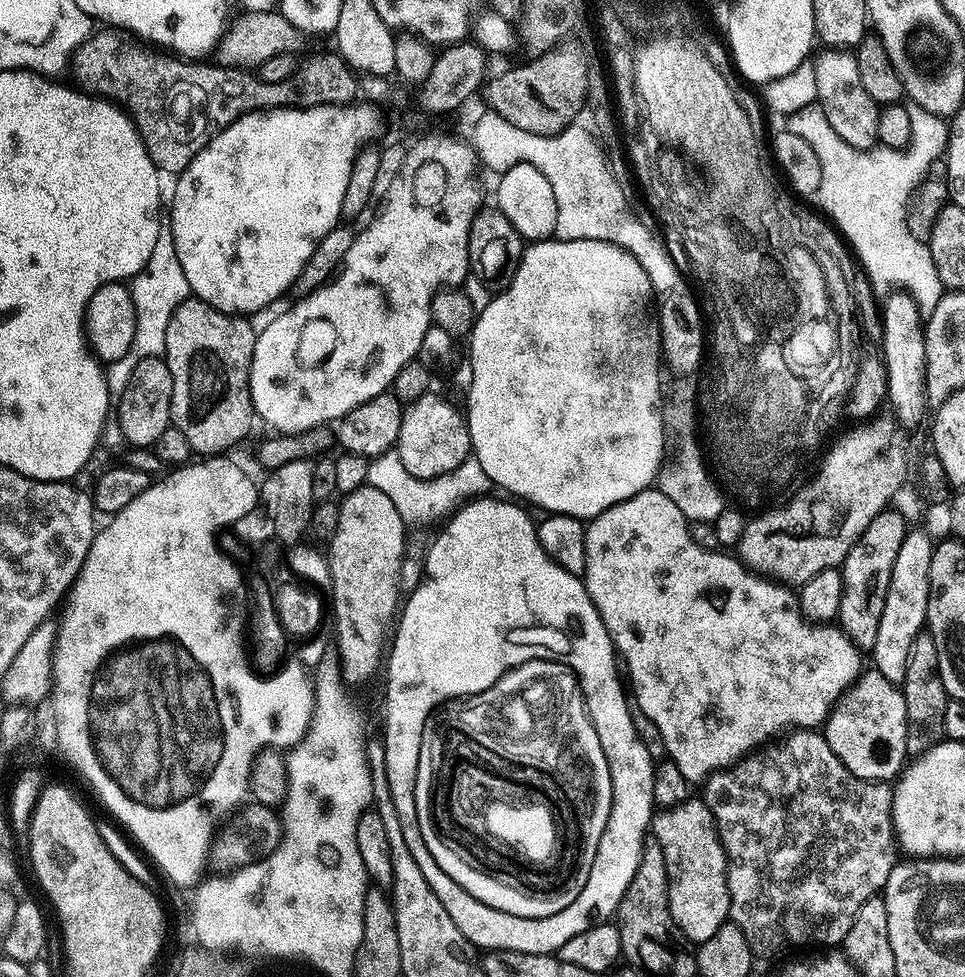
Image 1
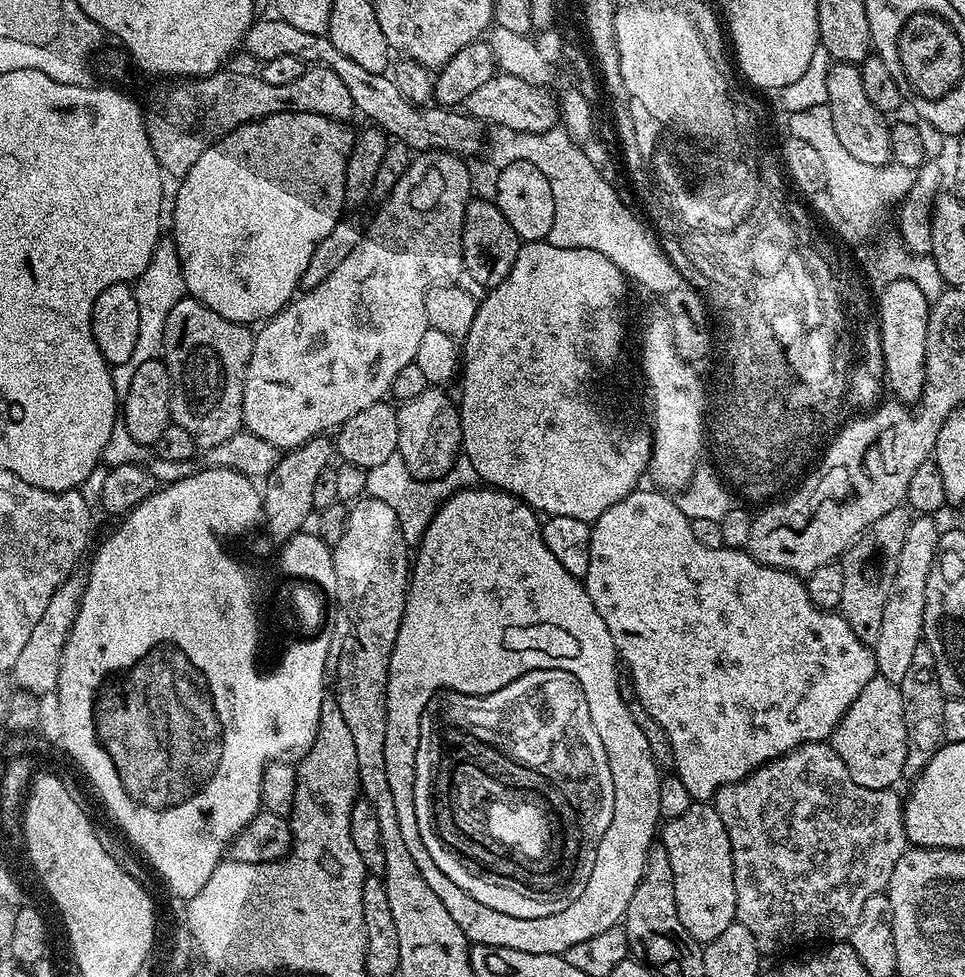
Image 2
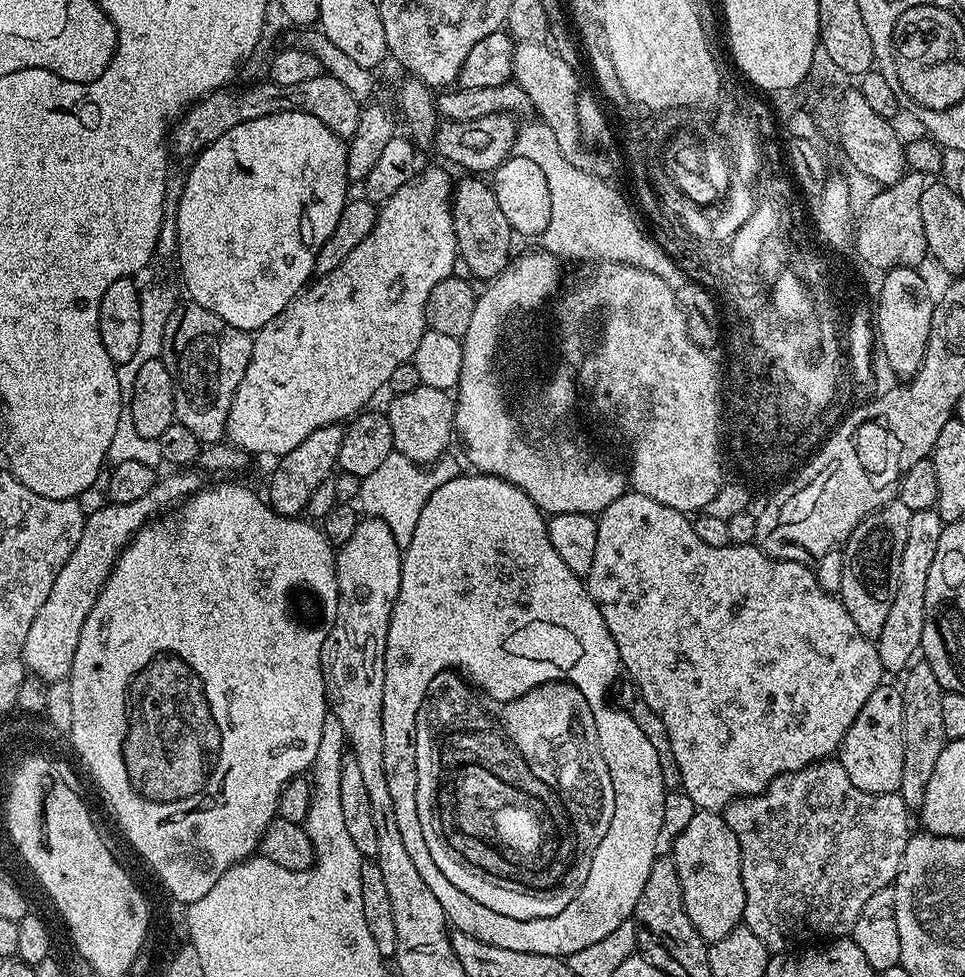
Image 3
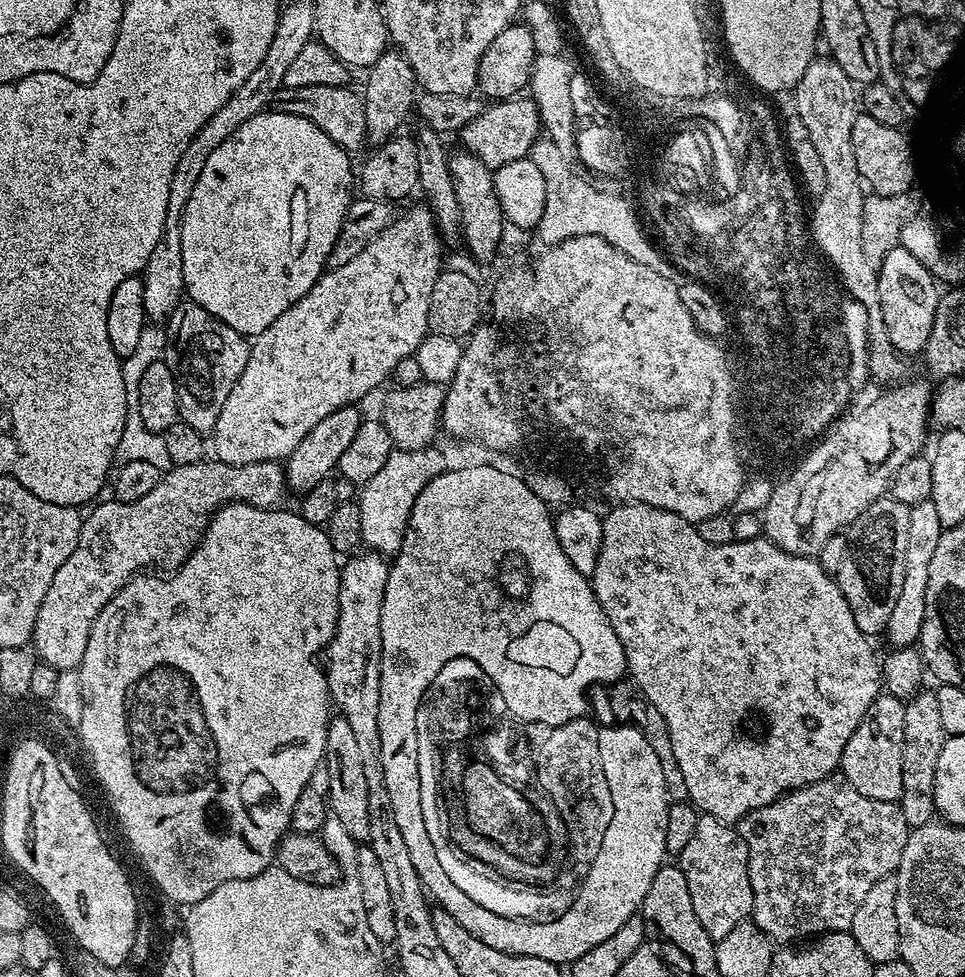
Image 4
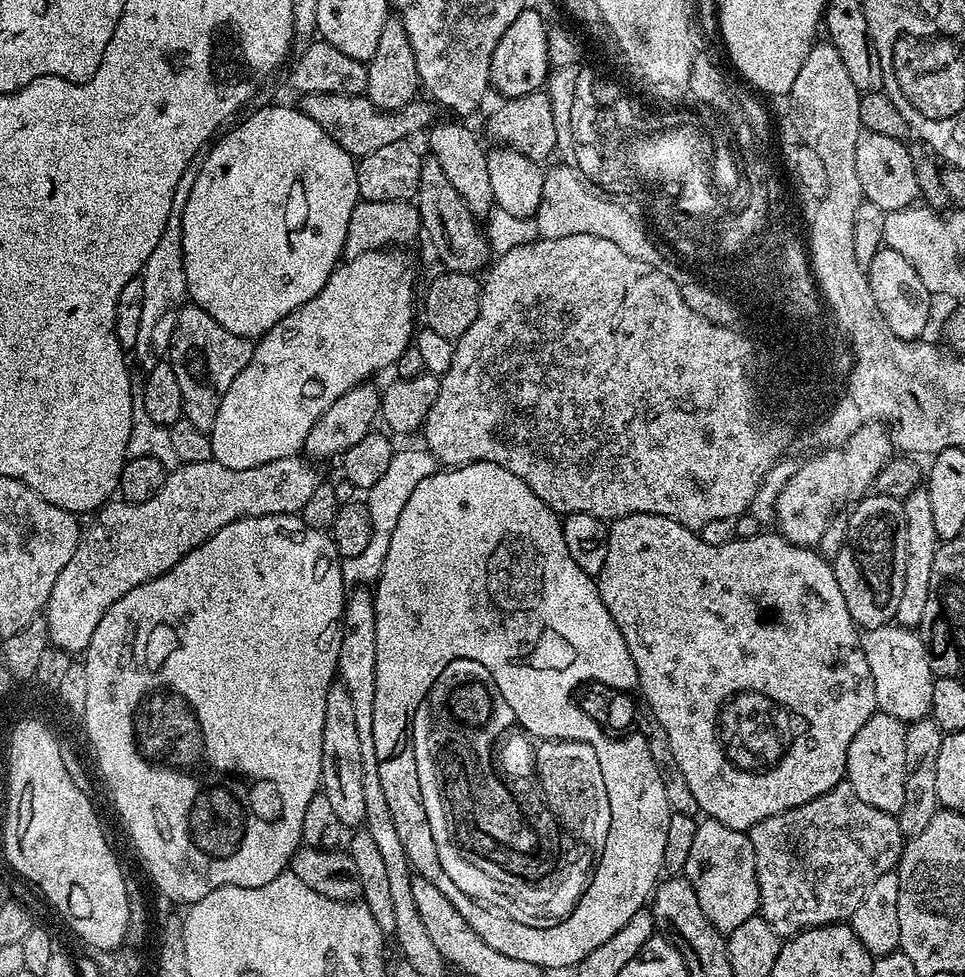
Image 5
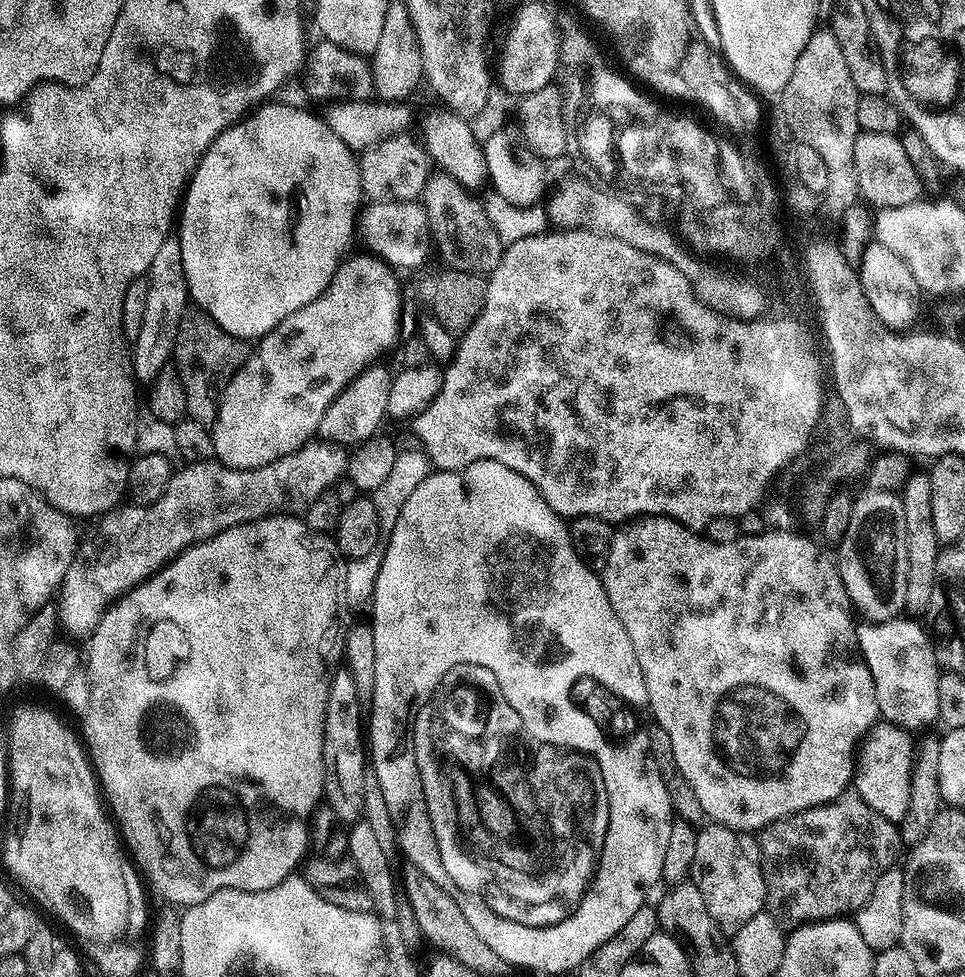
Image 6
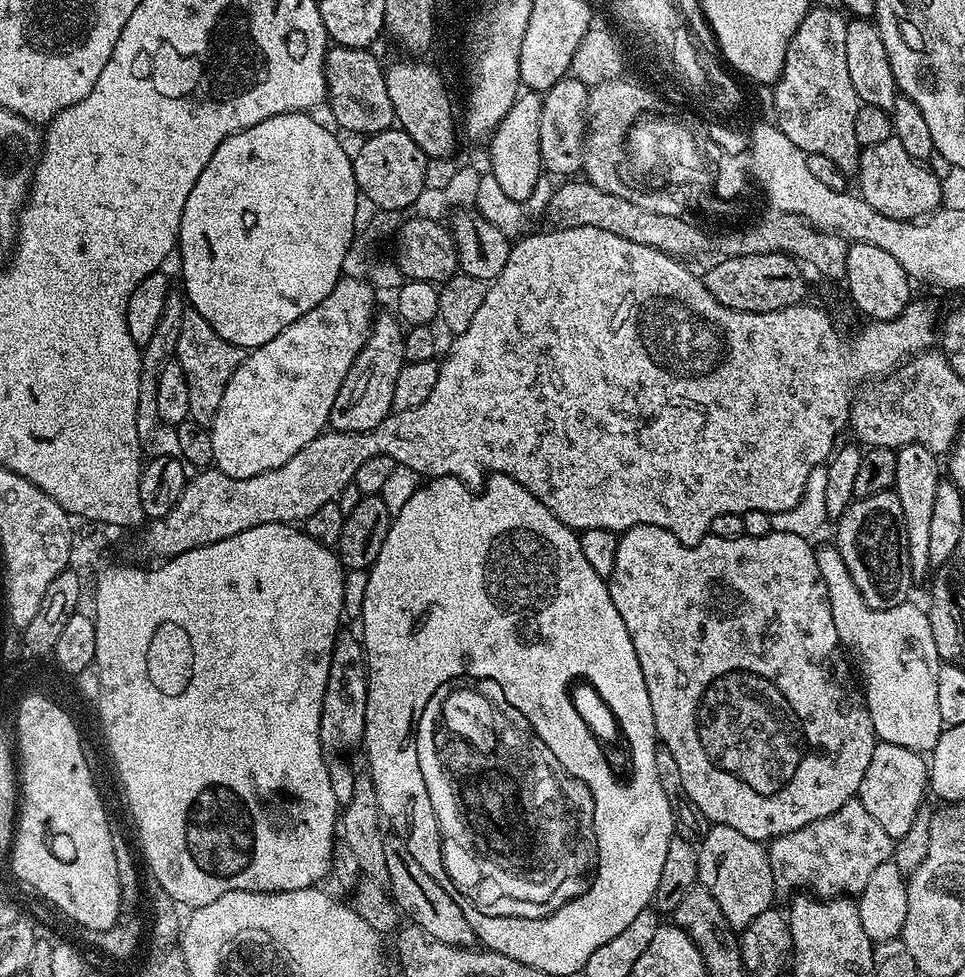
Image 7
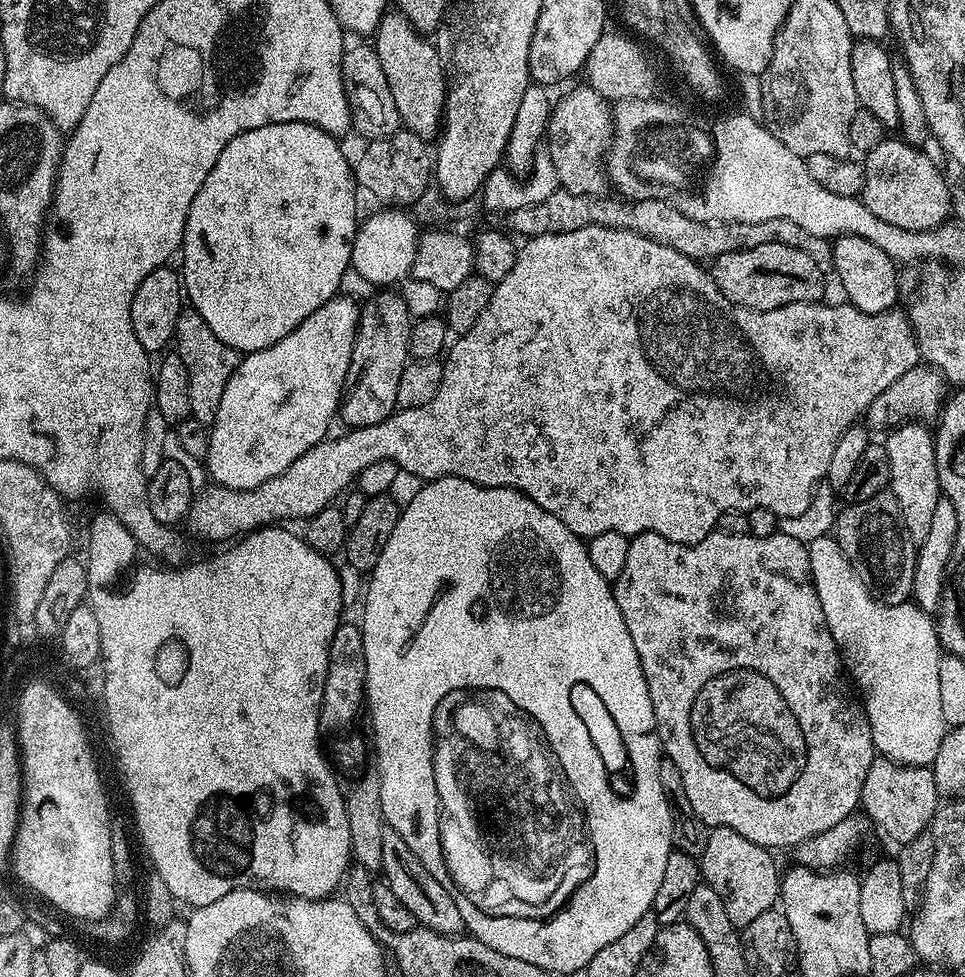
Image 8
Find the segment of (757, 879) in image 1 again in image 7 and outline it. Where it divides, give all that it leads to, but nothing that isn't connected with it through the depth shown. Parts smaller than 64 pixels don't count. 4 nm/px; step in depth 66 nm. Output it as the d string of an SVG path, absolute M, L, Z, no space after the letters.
M853 798L842 806L842 810L834 810L834 814L818 818L818 822L810 822L790 834L782 834L767 845L767 850L777 893L796 894L807 890L817 898L856 898L862 890L866 890L866 881L872 877L874 869L891 860L893 847L894 838L878 826L858 798Z

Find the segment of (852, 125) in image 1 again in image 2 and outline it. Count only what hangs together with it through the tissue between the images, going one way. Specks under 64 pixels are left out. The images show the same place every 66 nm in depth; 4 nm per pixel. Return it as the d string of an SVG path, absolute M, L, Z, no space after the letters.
M836 62L833 68L823 77L826 88L827 105L834 126L834 134L838 134L838 142L854 154L860 162L878 164L893 159L889 125L884 125L885 117L879 108L866 98L866 89L862 87L860 69L855 64Z

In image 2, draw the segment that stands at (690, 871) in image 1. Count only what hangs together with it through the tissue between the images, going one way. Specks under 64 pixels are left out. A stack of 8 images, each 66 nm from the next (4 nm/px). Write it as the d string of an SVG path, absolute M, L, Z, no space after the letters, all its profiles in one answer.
M694 802L690 810L678 814L678 818L663 821L662 843L670 857L670 870L674 870L674 902L678 906L678 922L686 926L686 934L693 936L699 944L709 944L711 940L718 938L718 934L722 934L722 930L726 930L726 926L730 926L736 920L734 862L726 826L722 826L722 818L718 818L711 803Z

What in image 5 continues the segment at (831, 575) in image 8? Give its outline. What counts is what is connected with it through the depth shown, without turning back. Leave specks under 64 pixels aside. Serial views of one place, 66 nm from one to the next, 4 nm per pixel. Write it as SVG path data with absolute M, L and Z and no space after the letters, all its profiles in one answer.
M899 626L869 628L863 633L862 643L874 678L877 709L905 722L925 719L932 711L934 673L923 635Z

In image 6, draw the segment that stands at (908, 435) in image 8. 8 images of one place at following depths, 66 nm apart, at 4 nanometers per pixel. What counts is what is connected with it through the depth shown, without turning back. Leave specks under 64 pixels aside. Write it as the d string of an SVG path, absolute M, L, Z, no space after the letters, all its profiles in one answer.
M913 471L898 492L902 502L902 515L906 517L906 602L905 609L909 613L927 613L930 598L934 594L936 567L938 558L942 555L940 539L934 534L934 510L930 498L930 475L927 471Z

